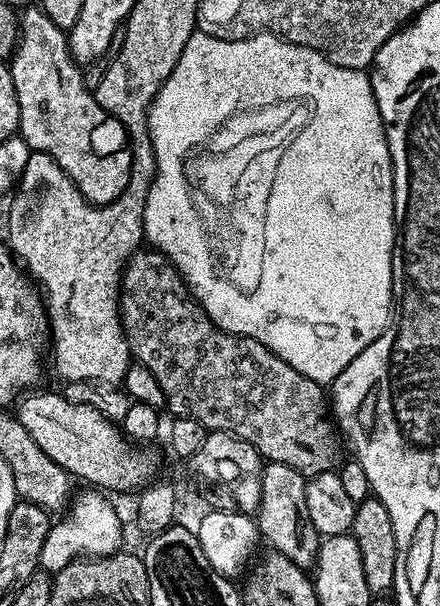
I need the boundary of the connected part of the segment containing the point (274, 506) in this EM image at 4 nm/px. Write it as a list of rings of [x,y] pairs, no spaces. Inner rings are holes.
[[[265,464],[265,472],[261,476],[263,482],[263,490],[261,491],[261,507],[255,516],[255,523],[259,529],[260,535],[270,544],[269,548],[276,550],[278,553],[291,559],[304,570],[309,570],[314,567],[317,558],[318,541],[304,540],[301,537],[301,520],[303,524],[303,513],[305,510],[305,489],[307,487],[306,477],[301,473],[291,470],[291,466],[286,464]]]

